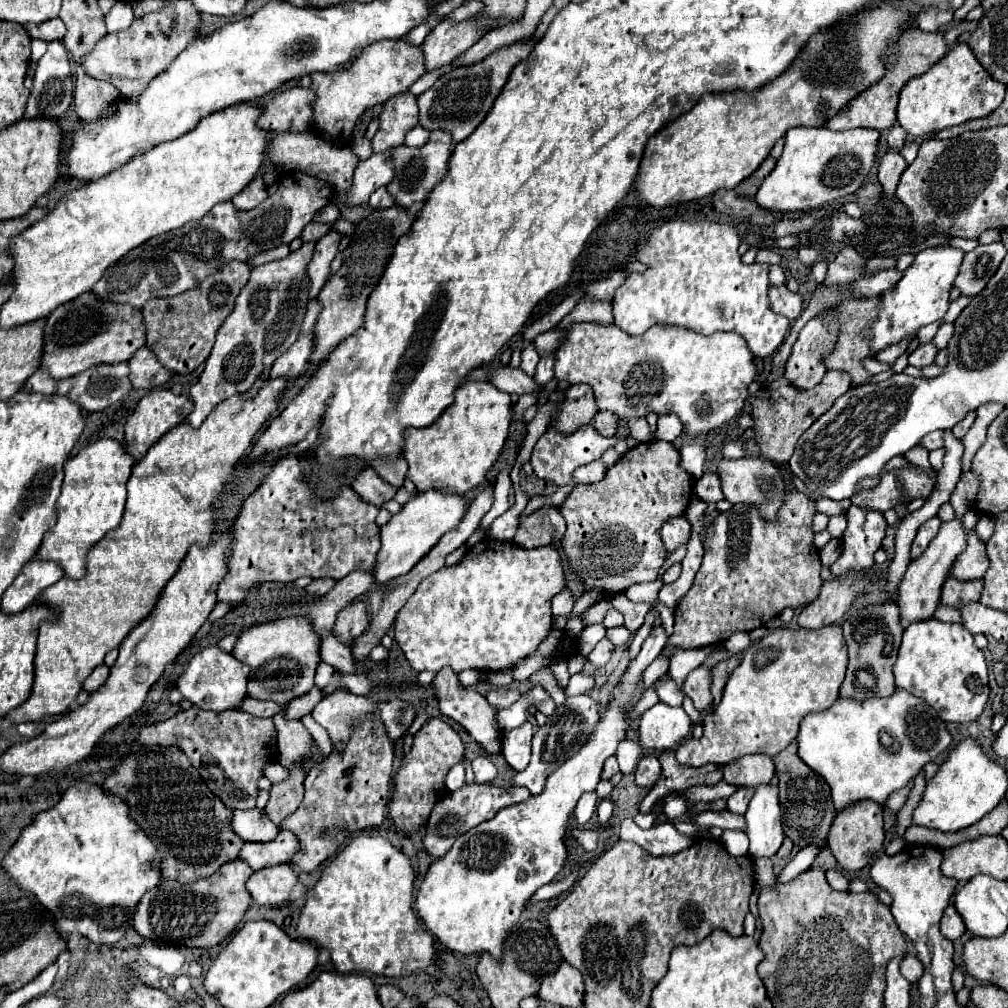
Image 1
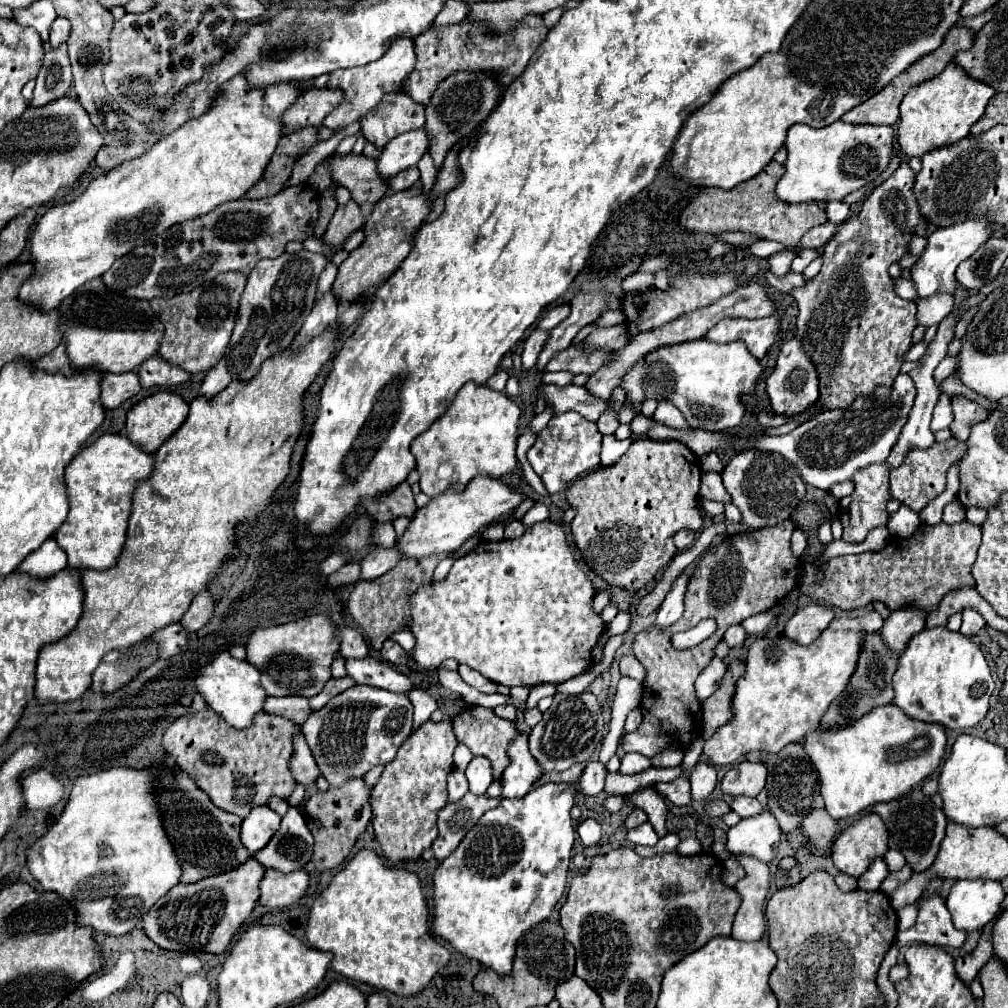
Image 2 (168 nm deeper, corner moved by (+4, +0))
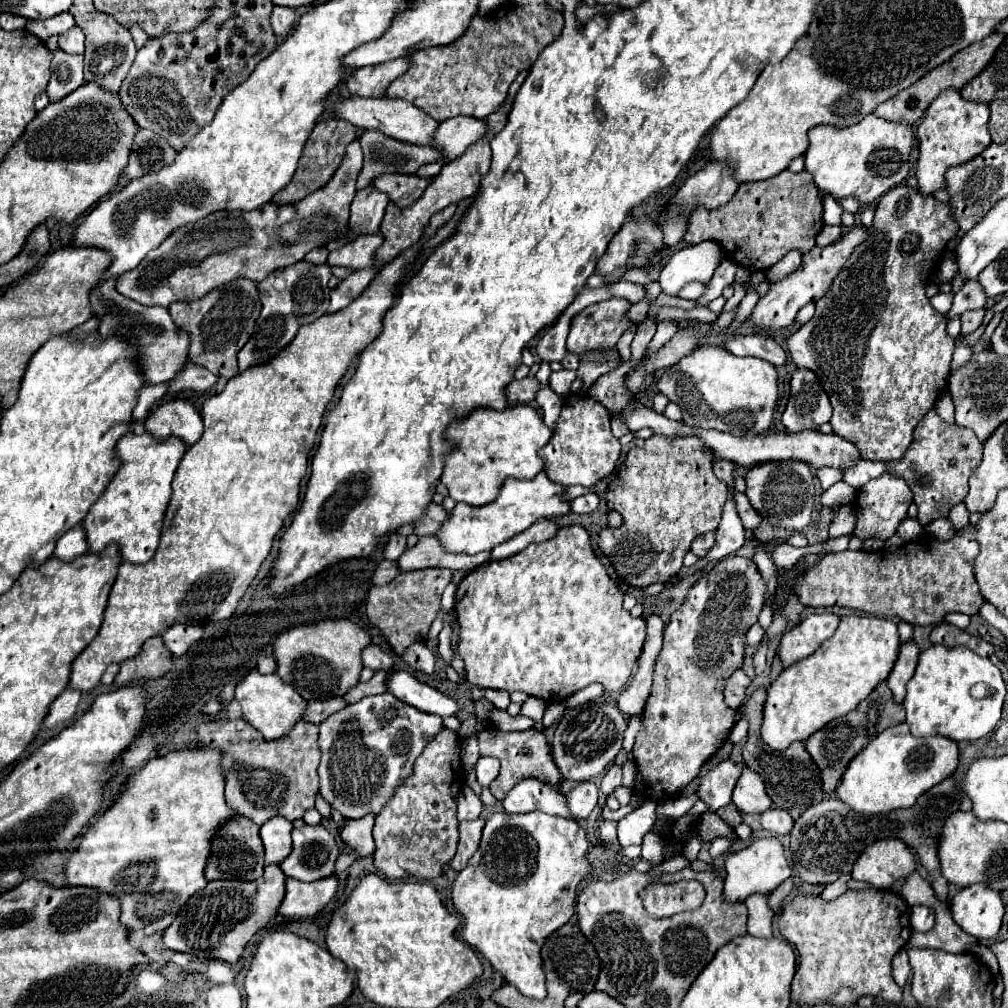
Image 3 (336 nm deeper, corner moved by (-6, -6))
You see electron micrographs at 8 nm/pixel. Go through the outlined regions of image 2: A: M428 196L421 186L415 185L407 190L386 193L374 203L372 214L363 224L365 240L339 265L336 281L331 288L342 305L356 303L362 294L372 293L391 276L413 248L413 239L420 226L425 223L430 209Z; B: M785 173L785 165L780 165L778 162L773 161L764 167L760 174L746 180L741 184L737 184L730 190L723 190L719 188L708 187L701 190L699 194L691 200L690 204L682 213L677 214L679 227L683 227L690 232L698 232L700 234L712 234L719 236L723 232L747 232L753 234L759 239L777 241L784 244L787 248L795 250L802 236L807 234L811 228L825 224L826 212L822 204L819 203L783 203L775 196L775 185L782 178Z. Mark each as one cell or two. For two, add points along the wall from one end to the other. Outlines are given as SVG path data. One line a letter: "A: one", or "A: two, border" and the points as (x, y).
A: one
B: one

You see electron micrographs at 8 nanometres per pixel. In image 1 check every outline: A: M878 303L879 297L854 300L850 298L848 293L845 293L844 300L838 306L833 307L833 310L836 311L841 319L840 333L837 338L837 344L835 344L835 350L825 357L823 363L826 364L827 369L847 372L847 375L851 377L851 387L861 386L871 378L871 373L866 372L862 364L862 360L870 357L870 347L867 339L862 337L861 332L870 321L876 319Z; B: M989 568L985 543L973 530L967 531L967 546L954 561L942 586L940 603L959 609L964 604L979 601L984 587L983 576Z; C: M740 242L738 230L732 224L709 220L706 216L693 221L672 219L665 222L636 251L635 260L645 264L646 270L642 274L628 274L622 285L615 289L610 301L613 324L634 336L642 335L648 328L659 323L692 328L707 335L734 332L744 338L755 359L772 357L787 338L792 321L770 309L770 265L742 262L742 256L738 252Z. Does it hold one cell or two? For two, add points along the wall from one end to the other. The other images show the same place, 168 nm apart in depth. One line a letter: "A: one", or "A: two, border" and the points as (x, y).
A: one
B: two, border (950, 575), (954, 575), (959, 579), (982, 579)
C: one

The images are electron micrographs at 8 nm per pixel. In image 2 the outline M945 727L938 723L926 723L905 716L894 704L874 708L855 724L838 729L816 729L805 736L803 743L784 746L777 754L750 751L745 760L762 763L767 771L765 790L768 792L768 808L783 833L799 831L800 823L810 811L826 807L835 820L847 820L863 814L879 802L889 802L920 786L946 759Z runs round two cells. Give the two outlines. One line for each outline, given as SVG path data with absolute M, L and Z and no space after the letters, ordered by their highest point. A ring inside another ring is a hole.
M892 703L874 708L851 726L809 732L803 745L817 768L826 811L835 820L847 820L923 784L946 759L946 740L945 727L911 719Z
M795 742L784 746L777 754L764 751L750 751L745 760L762 763L767 771L765 790L768 792L768 808L783 833L799 831L800 823L810 811L824 808L825 803L820 793L820 777L814 763L807 756L803 743Z

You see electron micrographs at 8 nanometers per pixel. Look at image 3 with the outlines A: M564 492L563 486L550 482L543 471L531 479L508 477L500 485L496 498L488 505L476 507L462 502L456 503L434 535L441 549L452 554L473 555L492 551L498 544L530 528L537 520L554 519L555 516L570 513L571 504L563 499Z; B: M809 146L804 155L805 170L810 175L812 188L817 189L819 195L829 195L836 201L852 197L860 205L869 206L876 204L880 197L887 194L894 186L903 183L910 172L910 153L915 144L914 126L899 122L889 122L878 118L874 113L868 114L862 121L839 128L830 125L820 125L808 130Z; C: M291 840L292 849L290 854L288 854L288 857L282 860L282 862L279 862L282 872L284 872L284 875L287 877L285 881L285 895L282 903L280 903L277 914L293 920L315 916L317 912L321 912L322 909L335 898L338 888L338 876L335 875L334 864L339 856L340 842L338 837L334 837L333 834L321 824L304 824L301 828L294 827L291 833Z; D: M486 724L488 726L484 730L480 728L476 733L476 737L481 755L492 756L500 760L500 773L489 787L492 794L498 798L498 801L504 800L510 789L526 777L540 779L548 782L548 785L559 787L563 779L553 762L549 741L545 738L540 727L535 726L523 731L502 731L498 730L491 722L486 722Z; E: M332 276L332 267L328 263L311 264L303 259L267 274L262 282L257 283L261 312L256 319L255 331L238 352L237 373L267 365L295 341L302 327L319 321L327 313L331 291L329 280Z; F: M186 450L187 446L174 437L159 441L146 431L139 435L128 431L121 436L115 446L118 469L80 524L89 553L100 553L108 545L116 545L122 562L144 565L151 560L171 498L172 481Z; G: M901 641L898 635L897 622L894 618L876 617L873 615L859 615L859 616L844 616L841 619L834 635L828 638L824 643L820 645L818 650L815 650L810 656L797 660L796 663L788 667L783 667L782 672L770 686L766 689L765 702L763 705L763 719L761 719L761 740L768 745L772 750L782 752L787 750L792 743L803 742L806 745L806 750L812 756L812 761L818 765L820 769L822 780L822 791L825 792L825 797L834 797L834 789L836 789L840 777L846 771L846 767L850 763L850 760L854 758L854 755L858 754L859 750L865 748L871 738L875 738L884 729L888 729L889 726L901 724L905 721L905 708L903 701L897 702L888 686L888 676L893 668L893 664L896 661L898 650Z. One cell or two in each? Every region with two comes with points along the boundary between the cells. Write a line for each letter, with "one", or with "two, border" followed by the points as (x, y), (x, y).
A: one
B: one
C: two, border (334, 875), (327, 875), (313, 881), (301, 881), (296, 877), (287, 877)
D: one
E: one
F: one
G: two, border (886, 680), (882, 679), (852, 709), (820, 727), (804, 742)

